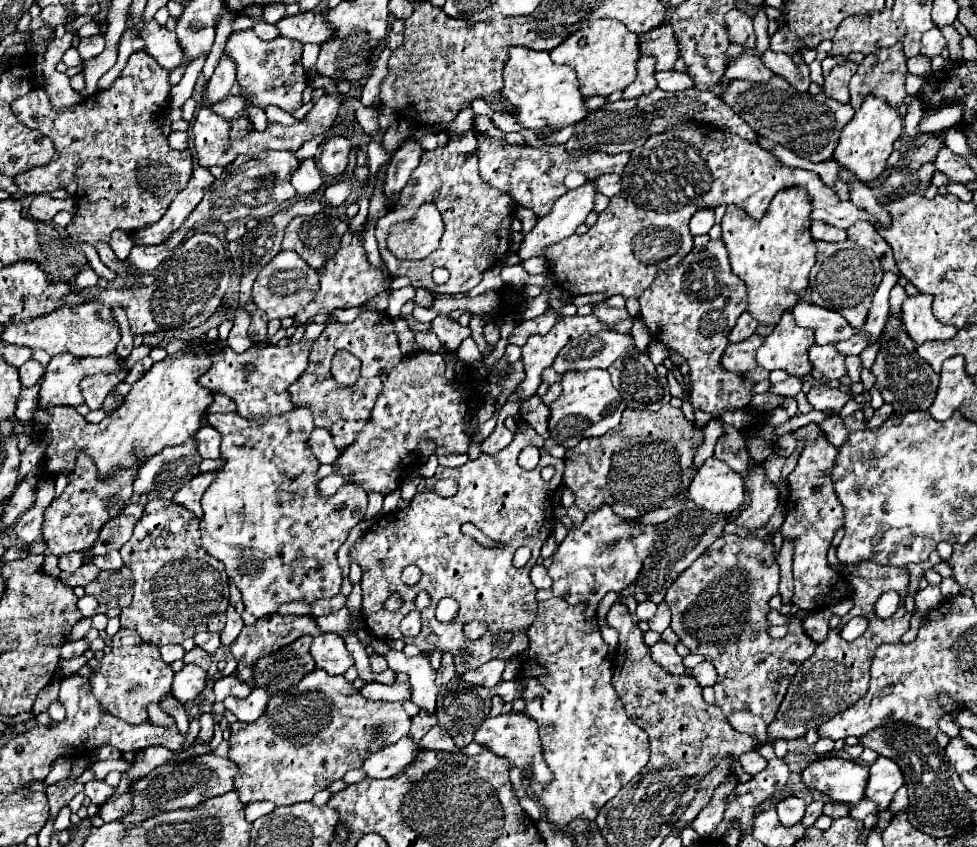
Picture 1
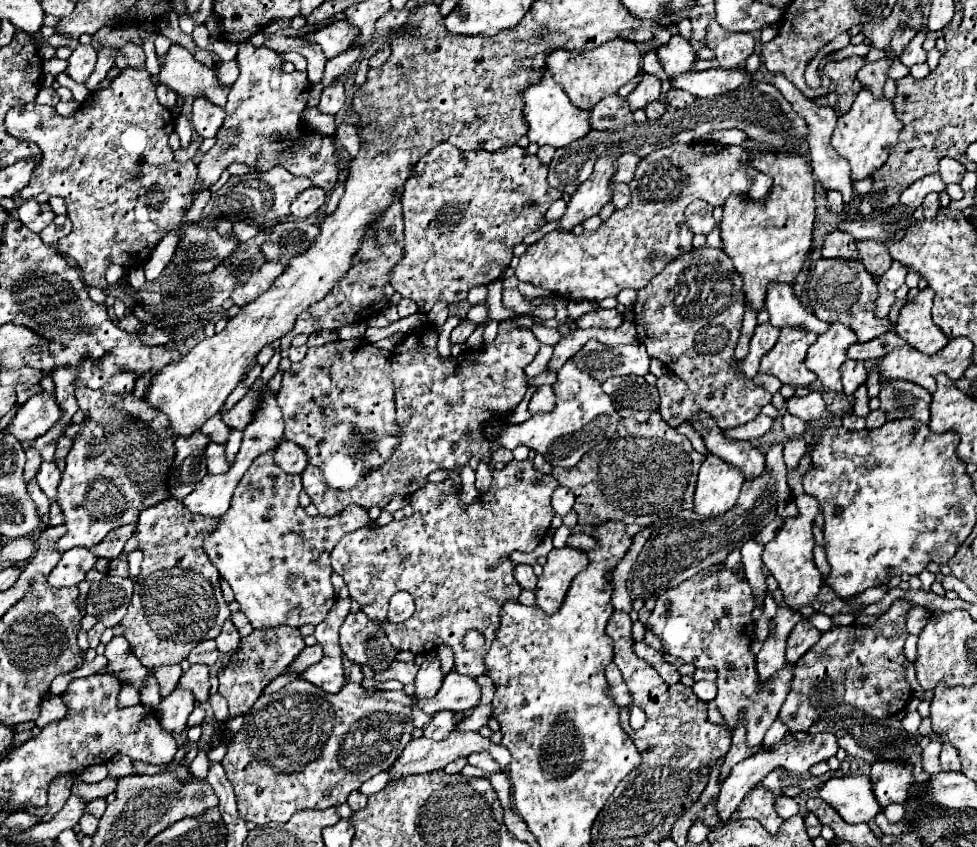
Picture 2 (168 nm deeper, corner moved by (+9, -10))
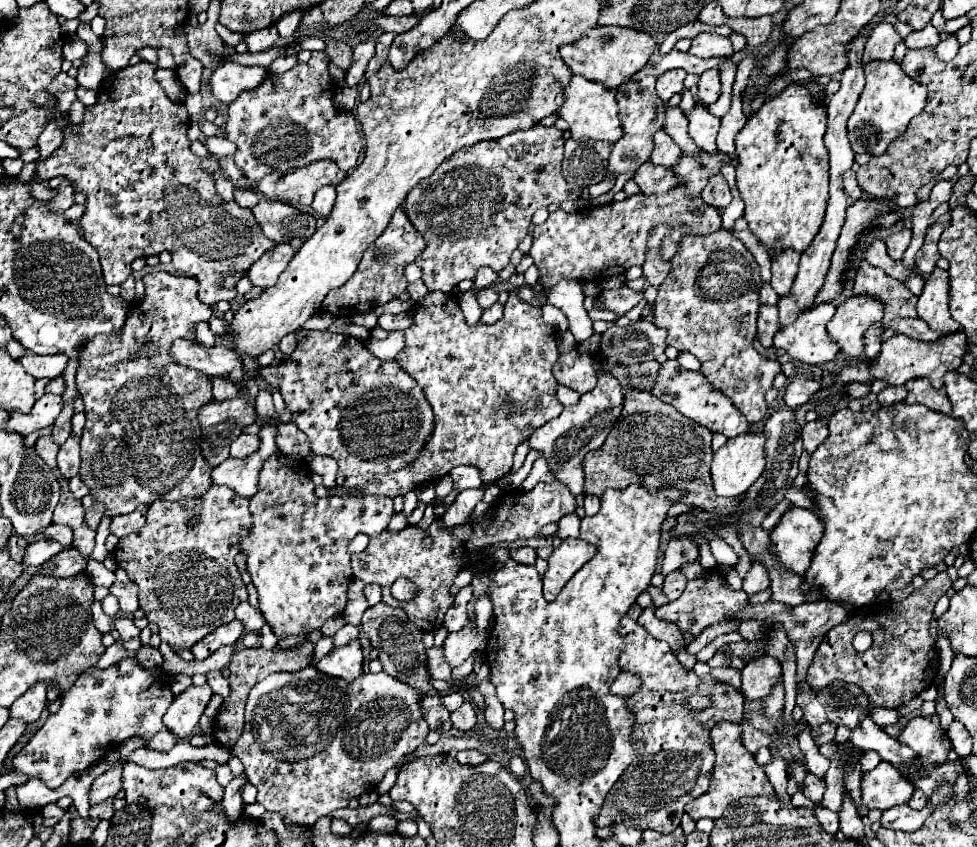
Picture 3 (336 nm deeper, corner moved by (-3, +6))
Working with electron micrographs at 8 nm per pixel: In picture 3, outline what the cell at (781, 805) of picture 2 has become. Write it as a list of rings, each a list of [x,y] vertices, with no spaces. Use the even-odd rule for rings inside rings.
[[[774,756],[774,758],[766,764],[768,780],[770,780],[770,784],[774,786],[774,790],[778,792],[780,800],[784,800],[784,802],[790,800],[790,796],[788,796],[788,792],[786,792],[786,784],[788,784],[788,772],[786,772],[786,768],[788,768],[788,762],[786,762],[782,756]]]

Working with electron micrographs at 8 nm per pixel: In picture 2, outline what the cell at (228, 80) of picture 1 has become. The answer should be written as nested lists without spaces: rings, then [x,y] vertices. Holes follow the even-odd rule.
[[[236,60],[220,62],[220,66],[216,70],[216,76],[218,76],[220,86],[230,86],[238,78],[238,64],[236,64]]]

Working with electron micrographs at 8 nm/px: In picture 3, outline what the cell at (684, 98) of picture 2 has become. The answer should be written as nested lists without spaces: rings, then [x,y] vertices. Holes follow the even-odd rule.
[[[712,68],[700,76],[698,82],[698,100],[702,104],[712,104],[720,98],[722,88],[720,88],[720,70]]]

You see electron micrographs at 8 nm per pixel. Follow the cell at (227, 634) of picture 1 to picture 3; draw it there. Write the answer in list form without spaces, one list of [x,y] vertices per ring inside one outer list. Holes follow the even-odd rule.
[[[242,602],[242,604],[236,608],[236,620],[240,620],[240,622],[244,624],[246,632],[258,632],[258,630],[266,624],[264,614],[262,614],[258,608],[250,606],[248,602]]]

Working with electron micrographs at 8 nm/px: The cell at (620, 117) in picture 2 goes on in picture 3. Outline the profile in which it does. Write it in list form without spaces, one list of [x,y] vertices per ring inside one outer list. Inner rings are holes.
[[[644,76],[642,80],[630,80],[618,88],[620,120],[624,126],[624,136],[614,144],[608,174],[620,176],[624,172],[636,172],[652,154],[652,136],[664,128],[664,100],[656,94],[656,78]]]

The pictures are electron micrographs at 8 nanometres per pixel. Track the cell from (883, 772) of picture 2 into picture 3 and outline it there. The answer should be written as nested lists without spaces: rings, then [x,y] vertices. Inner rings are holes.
[[[914,716],[906,728],[900,732],[898,740],[906,746],[910,746],[924,766],[928,764],[942,764],[948,758],[950,752],[950,740],[946,736],[946,730],[940,726],[940,718],[934,716]]]

